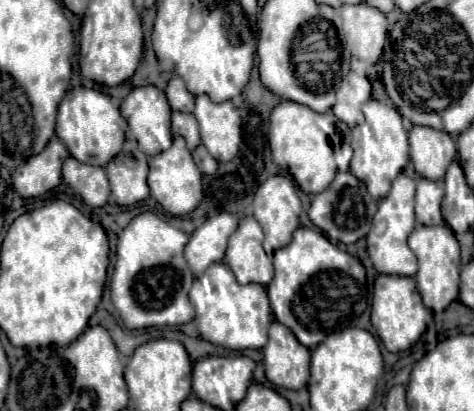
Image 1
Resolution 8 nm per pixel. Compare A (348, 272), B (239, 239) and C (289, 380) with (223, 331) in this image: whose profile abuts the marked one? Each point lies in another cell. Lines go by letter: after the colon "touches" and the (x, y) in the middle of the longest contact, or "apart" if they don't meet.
A: touches (271, 311)
B: touches (237, 280)
C: touches (267, 334)

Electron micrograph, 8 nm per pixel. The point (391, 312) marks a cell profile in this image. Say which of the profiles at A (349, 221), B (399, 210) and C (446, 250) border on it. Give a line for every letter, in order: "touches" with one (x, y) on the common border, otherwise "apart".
A: apart
B: touches (396, 274)
C: touches (420, 295)

